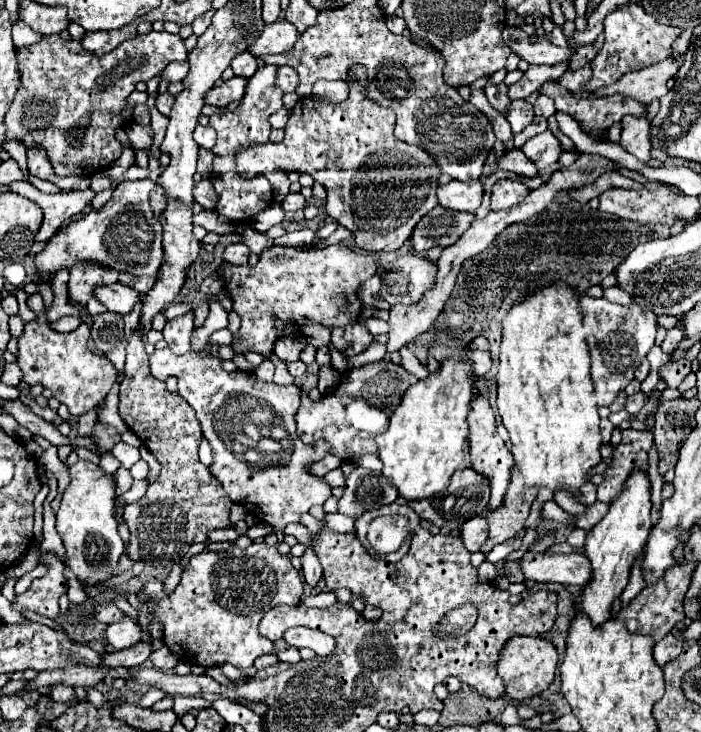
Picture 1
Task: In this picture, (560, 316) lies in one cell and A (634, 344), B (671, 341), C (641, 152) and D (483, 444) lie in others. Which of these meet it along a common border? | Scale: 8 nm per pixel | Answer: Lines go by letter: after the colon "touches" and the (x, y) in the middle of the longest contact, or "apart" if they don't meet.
A: touches (588, 351)
B: apart
C: apart
D: touches (513, 457)

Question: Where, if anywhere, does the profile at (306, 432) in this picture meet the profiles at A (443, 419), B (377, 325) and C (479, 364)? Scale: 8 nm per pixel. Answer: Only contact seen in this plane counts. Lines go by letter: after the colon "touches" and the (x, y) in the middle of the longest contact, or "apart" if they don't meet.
A: touches (402, 396)
B: apart
C: apart

